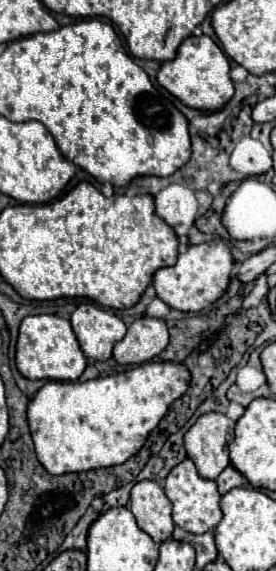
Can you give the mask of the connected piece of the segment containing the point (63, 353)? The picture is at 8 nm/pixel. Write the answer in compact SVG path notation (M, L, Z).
M54 314L26 316L16 344L16 368L28 380L78 380L86 368L86 356L78 346L70 320Z

